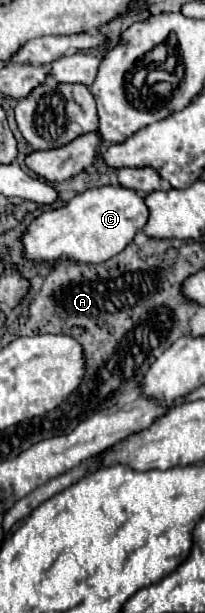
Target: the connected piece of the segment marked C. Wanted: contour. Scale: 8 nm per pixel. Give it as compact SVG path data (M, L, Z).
M99 186L77 194L65 206L41 212L23 230L23 250L25 258L39 264L51 262L81 262L81 264L101 264L133 240L133 236L145 226L149 210L145 208L143 194L123 186Z

